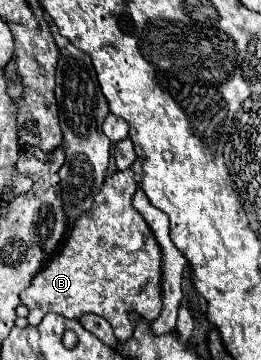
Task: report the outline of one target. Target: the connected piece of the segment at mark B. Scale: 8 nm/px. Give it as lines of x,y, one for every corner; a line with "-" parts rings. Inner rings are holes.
131,168
105,178
93,208
77,220
61,250
33,278
33,284
21,292
21,302
29,308
29,324
37,324
47,312
63,314
65,318
93,312
109,320
119,342
127,342
133,334
133,322
127,312
137,310
149,322
161,314
163,256
149,224
133,208
137,188
-
153,280
157,280
157,286
151,286

